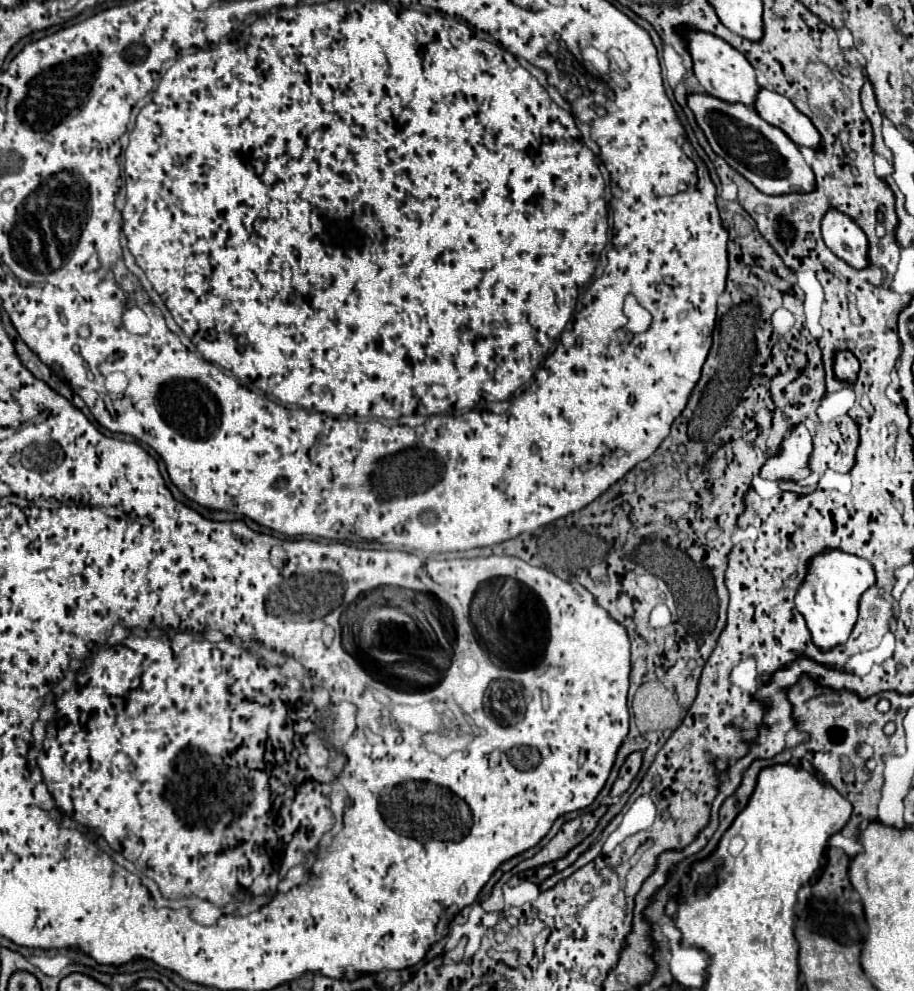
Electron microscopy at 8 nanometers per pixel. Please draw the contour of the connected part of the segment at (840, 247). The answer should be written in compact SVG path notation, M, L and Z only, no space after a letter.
M829 209L821 223L825 245L841 257L845 263L849 263L855 269L869 267L869 243L861 227L847 217L845 213L839 213L837 209Z

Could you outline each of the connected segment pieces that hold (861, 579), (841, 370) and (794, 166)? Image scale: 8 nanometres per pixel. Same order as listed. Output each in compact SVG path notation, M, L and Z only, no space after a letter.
M829 549L809 561L809 573L805 583L797 591L795 605L807 621L815 647L819 647L821 651L831 651L833 647L849 639L849 633L857 621L859 599L873 585L875 569L867 559Z
M841 351L835 357L835 375L841 381L855 381L857 379L857 371L859 371L859 361L855 359L853 353L849 351Z
M689 95L689 107L713 151L765 195L809 193L815 187L813 169L805 163L799 147L777 127L763 121L755 109L741 103L725 103L711 95Z

